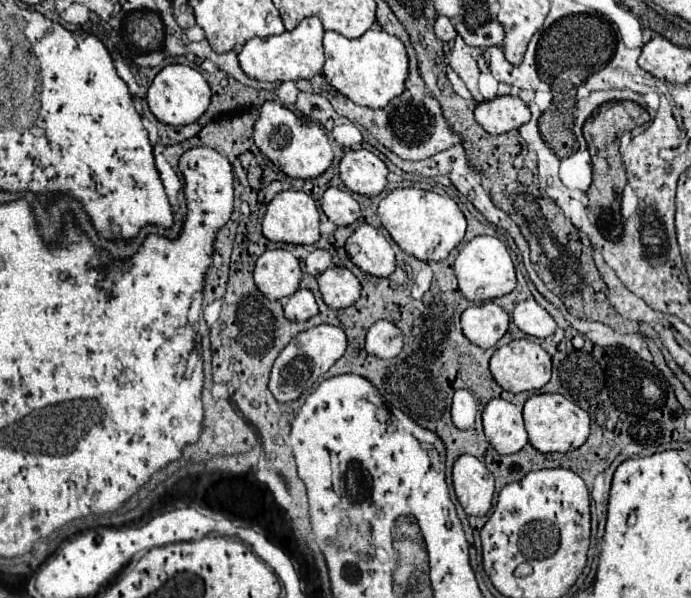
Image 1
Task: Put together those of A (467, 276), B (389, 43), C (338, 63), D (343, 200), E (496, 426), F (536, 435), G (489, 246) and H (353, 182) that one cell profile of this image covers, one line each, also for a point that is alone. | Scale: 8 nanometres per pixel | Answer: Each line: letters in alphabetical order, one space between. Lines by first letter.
A G
B C
D
E
F
H

